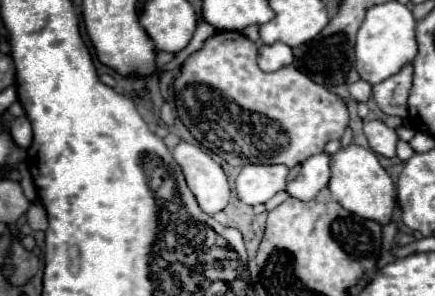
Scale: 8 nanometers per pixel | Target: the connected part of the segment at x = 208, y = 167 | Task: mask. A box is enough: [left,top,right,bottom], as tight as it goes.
[173,141,231,215]

